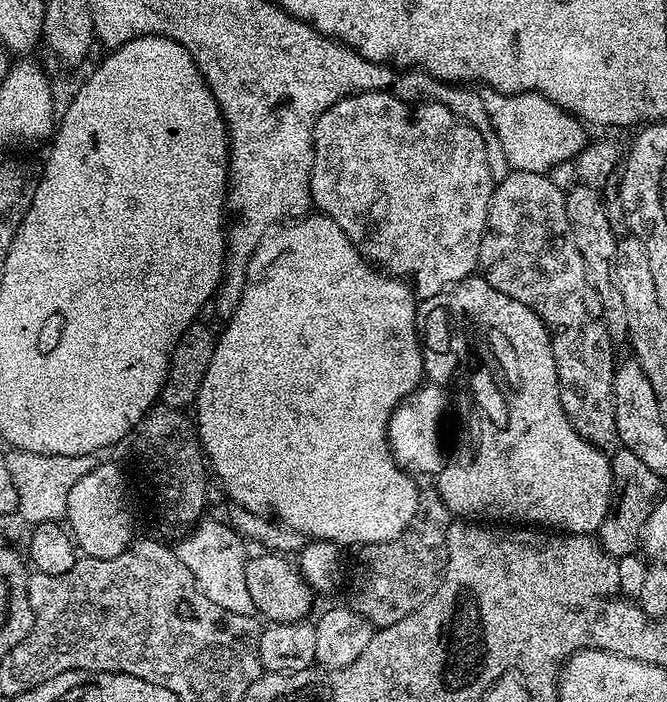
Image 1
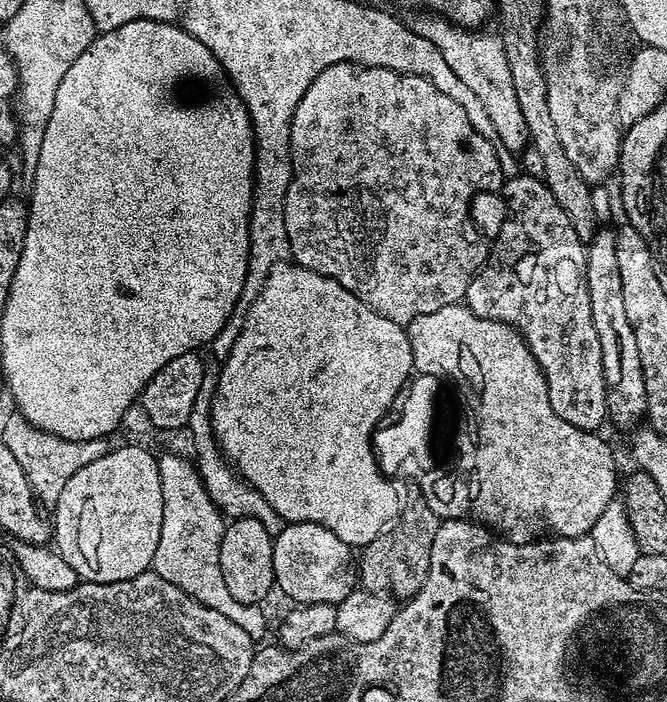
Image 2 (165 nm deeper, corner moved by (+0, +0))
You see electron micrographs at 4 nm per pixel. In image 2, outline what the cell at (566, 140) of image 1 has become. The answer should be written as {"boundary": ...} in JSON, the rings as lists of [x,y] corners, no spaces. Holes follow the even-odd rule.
{"boundary":[[[416,14],[410,20],[410,31],[434,42],[442,54],[442,58],[454,70],[454,75],[467,86],[482,102],[490,123],[498,138],[502,138],[502,146],[514,154],[520,154],[529,147],[526,118],[518,106],[518,94],[514,94],[514,78],[510,78],[510,62],[506,62],[506,50],[502,46],[499,35],[487,36],[484,30],[469,30],[452,23],[447,18],[436,14]]]}

